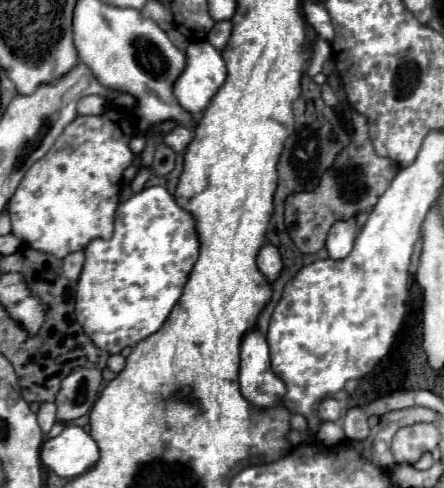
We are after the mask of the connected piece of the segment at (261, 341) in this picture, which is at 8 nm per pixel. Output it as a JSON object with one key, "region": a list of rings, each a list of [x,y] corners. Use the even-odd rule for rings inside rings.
{"region":[[[258,327],[244,333],[240,343],[240,357],[242,395],[260,409],[278,405],[286,393],[286,387],[270,367],[268,343]]]}

